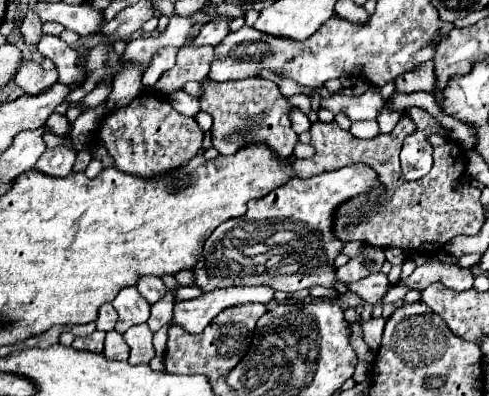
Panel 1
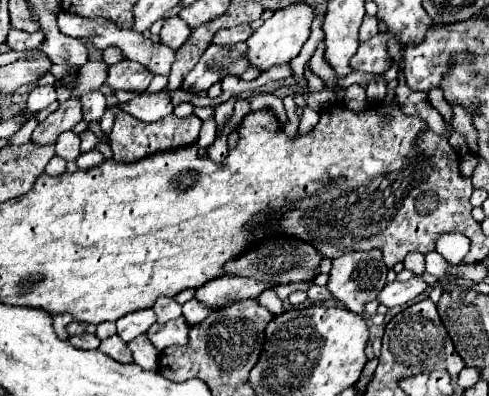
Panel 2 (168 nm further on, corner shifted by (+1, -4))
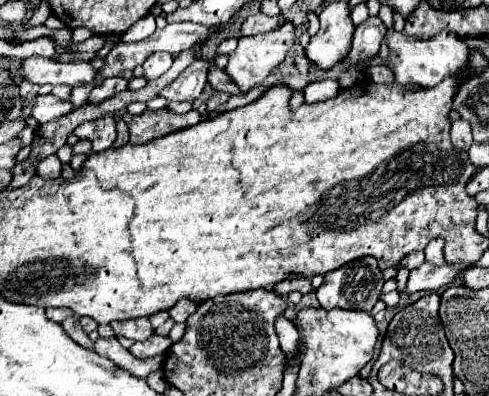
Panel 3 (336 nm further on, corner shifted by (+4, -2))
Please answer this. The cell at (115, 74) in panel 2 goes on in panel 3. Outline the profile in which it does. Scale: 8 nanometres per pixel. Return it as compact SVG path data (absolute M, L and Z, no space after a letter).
M115 75L115 77L109 77L105 79L101 85L97 85L91 95L89 95L89 103L99 103L99 101L105 101L113 95L117 95L119 91L125 91L129 85L129 79L121 77L121 75Z

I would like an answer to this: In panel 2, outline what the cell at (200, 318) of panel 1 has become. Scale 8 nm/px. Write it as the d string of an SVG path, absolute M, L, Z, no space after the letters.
M180 315L178 319L172 319L168 323L154 323L148 331L146 331L150 343L158 349L164 351L170 345L184 345L188 343L188 325L184 321L184 317Z

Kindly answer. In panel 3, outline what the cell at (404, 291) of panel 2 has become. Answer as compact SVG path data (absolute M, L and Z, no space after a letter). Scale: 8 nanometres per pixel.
M423 263L421 267L417 269L411 269L409 271L409 279L407 279L407 285L405 285L405 293L419 293L419 291L437 291L449 283L453 283L453 277L461 271L461 269L467 269L469 265L441 265L441 267L435 267L431 263Z

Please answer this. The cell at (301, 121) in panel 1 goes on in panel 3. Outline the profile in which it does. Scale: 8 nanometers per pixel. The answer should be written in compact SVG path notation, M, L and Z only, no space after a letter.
M213 63L213 67L209 69L209 83L211 83L211 87L213 87L215 91L225 91L225 93L229 93L229 95L239 95L239 97L243 97L243 93L239 91L237 83L233 83L233 79L229 79L225 71L221 71L219 67L215 67L215 63Z

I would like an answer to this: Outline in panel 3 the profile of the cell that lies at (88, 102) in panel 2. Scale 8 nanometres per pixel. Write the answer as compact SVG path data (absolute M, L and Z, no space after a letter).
M107 113L95 121L85 121L75 129L75 135L81 139L89 139L93 143L93 151L105 151L111 147L111 143L117 137L115 131L115 119Z

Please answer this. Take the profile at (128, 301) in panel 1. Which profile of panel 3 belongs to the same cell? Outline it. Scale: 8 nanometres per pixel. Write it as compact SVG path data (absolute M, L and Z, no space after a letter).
M149 317L117 321L117 323L111 323L111 327L113 329L119 327L119 331L115 333L117 337L127 337L127 339L133 339L133 341L143 341L145 337L151 337L151 333L153 333Z

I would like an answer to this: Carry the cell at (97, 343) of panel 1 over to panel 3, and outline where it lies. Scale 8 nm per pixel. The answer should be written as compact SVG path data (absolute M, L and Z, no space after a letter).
M69 317L67 321L63 321L63 323L61 323L61 327L65 329L65 333L67 333L75 343L79 343L81 347L93 349L93 341L89 339L89 335L85 335L85 333L83 333L83 329L81 329L81 325L79 325L77 317Z

